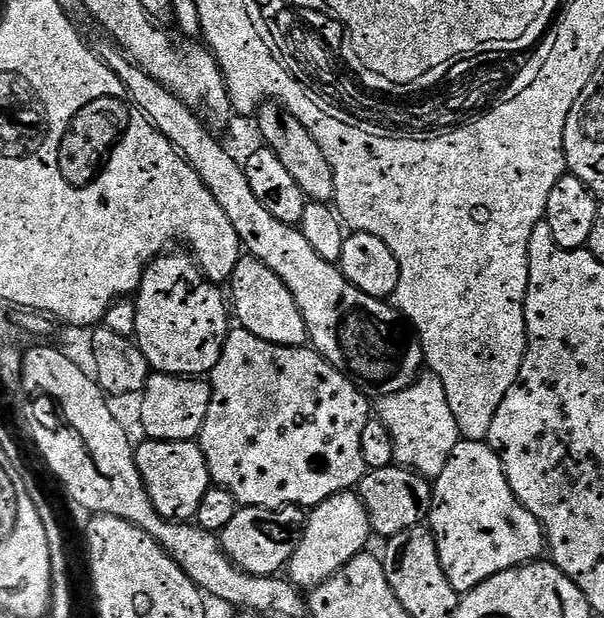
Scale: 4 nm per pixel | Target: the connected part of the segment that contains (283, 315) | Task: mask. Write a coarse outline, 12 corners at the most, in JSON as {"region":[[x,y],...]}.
{"region":[[245,255],[231,278],[238,326],[267,343],[309,332],[287,283]]}

